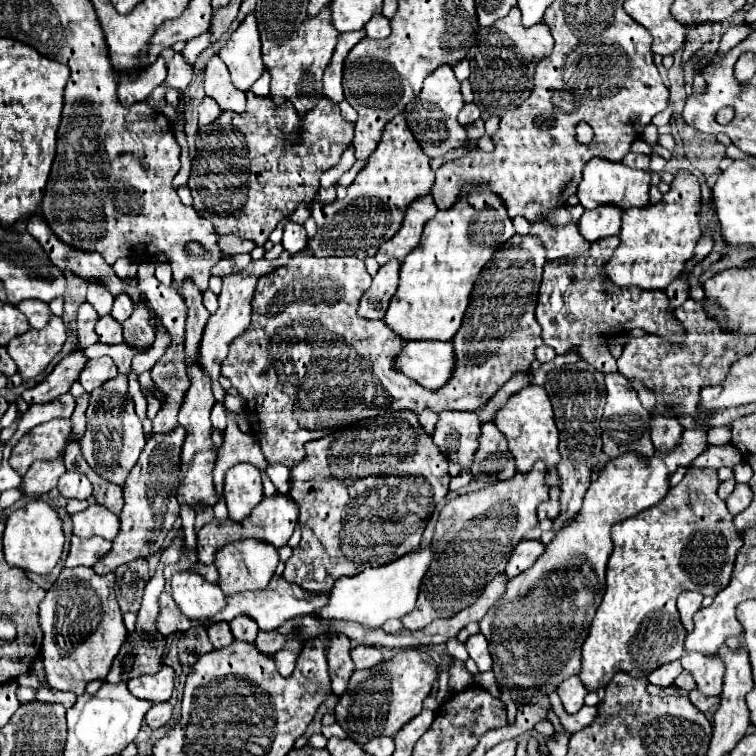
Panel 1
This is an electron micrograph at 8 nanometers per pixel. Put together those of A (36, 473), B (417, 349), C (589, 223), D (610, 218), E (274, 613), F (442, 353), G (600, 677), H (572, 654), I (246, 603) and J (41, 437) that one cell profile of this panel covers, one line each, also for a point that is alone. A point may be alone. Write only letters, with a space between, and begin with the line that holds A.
A
B F
C D
E I
G
H
J

